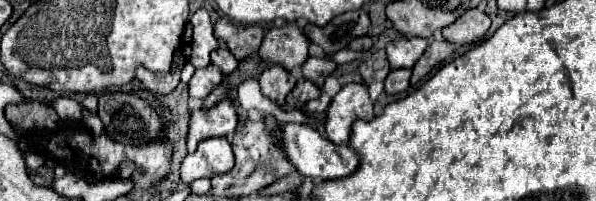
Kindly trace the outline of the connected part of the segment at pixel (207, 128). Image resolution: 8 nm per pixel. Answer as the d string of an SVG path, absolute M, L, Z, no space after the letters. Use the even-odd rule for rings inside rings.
M219 101L215 107L207 111L195 109L191 113L187 151L193 153L201 141L211 137L225 137L229 133L235 133L235 129L237 129L237 113L231 101Z

